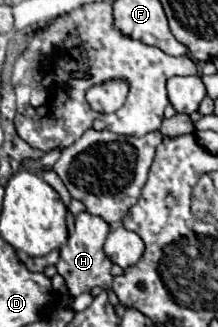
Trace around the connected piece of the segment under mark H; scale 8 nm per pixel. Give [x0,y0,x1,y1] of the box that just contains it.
[56,212,112,296]

